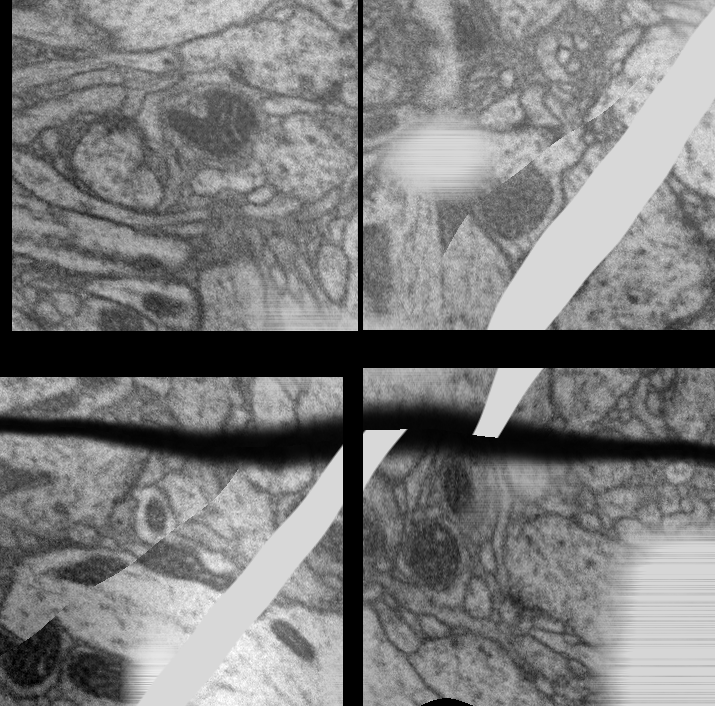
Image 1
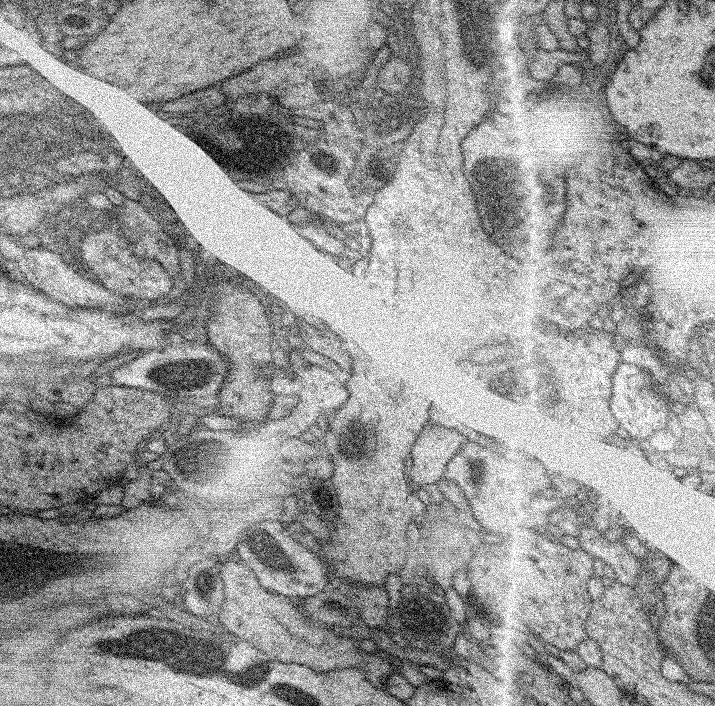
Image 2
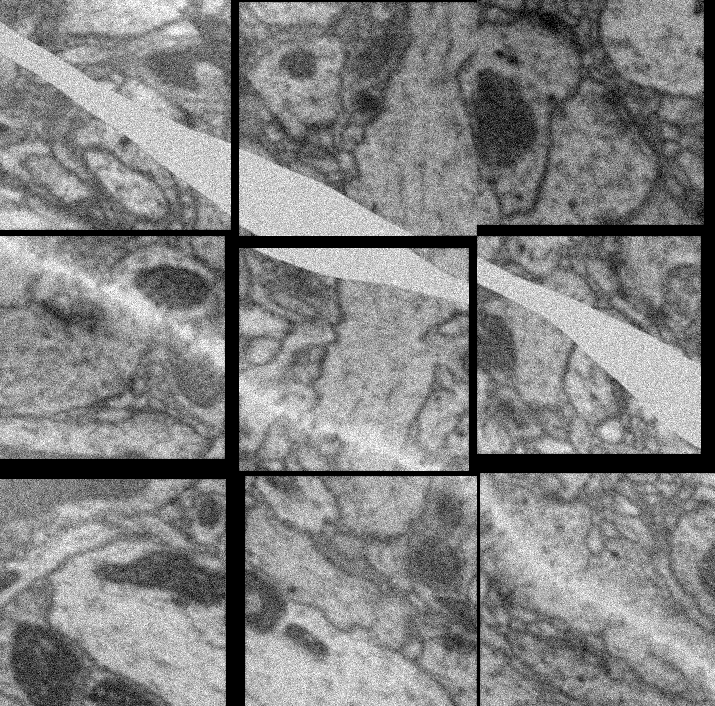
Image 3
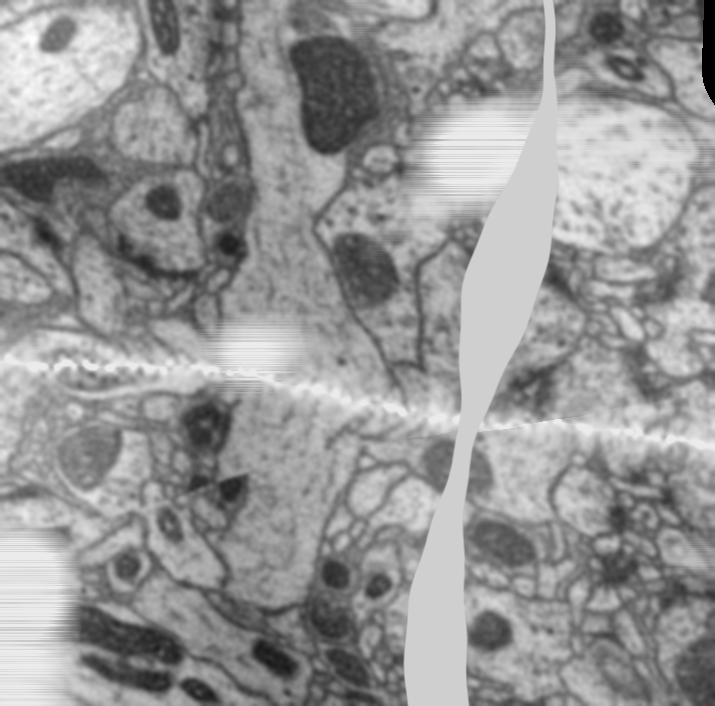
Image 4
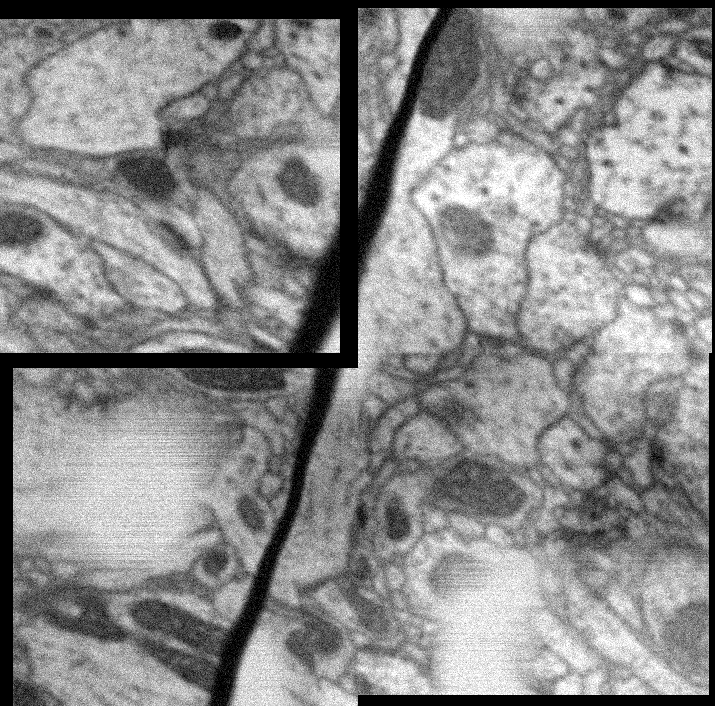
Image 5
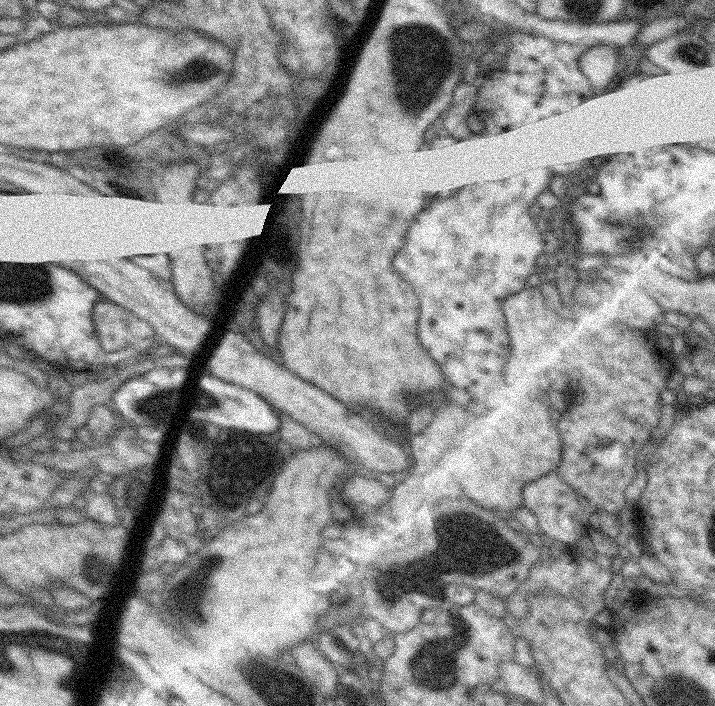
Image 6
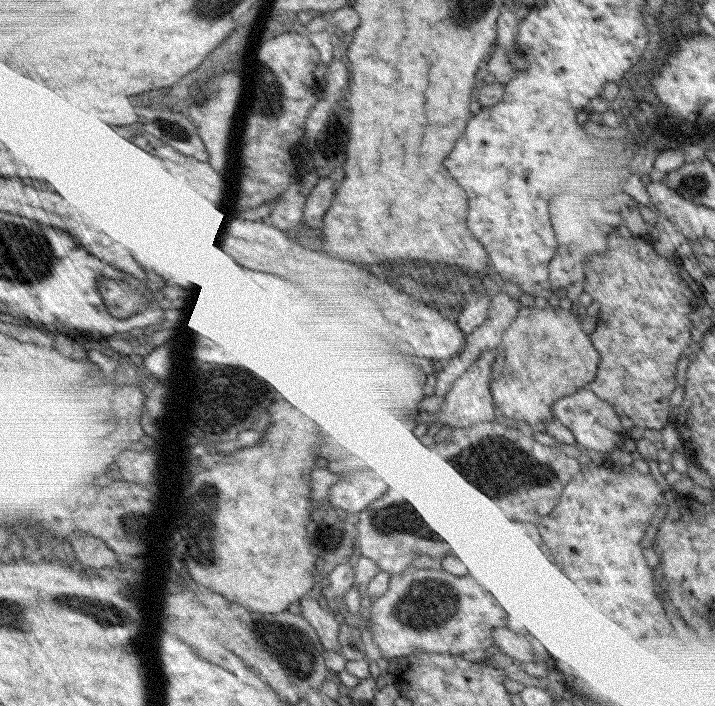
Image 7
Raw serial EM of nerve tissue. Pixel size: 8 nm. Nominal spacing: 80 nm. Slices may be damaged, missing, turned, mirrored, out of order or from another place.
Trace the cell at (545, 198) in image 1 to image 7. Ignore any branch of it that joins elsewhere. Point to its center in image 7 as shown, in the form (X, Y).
(517, 154)

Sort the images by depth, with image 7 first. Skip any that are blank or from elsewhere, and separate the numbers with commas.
7, 6, 5, 4, 3, 2, 1

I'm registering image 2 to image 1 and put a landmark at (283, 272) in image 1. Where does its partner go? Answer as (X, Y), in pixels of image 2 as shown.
(297, 324)

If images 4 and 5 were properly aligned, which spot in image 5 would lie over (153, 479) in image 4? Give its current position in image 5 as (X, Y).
(274, 478)

